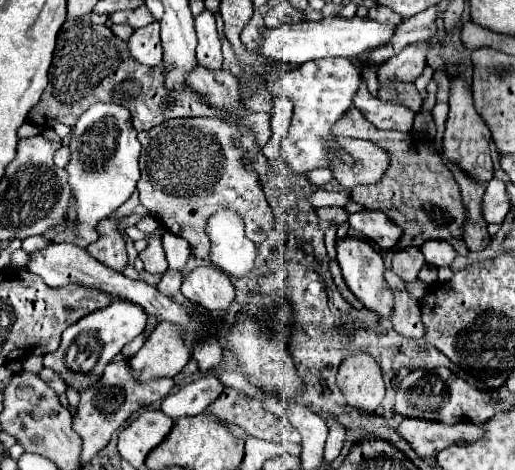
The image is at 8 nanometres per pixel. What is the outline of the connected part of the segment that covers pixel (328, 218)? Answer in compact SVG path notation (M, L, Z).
M319 207L317 217L321 223L321 231L325 233L329 227L341 227L349 215L343 207Z

